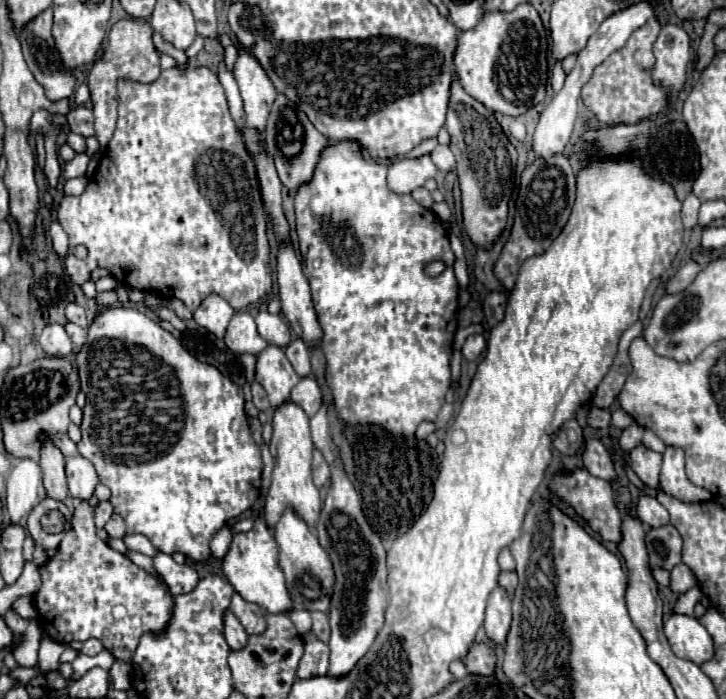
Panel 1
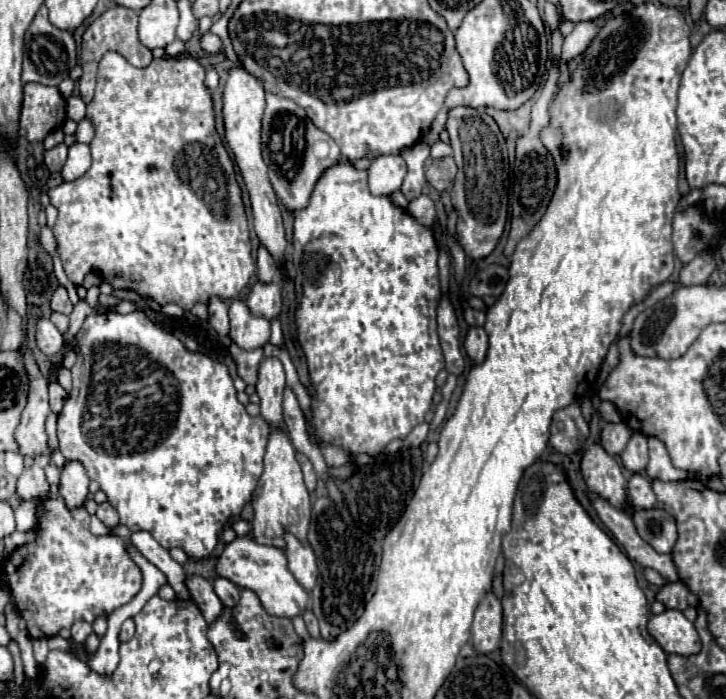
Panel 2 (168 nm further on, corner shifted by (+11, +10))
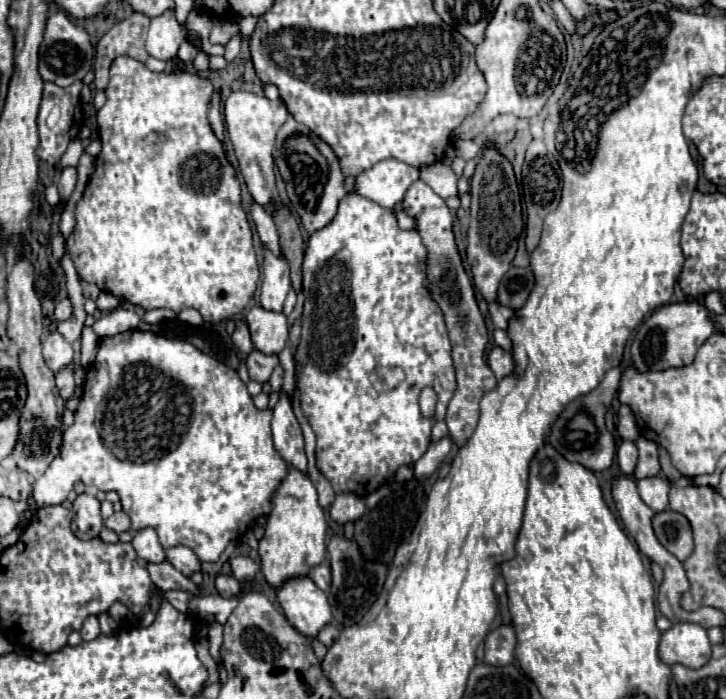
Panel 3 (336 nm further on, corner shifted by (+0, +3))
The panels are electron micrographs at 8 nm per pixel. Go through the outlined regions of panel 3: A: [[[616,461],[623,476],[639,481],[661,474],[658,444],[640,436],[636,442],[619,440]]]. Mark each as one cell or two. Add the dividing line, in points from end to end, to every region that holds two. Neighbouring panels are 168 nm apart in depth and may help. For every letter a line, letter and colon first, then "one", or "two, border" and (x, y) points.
A: two, border (636, 442), (637, 460), (631, 475), (632, 477)

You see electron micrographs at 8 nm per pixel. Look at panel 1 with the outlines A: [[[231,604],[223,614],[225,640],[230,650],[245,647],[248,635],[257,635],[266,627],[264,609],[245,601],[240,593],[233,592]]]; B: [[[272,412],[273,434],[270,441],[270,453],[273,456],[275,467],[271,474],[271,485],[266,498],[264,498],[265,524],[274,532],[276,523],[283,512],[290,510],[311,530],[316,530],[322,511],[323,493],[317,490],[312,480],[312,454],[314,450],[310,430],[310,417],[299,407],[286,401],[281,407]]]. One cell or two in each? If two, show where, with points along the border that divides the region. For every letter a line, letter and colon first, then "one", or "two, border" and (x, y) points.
A: two, border (228, 607), (238, 621), (248, 634)
B: one

